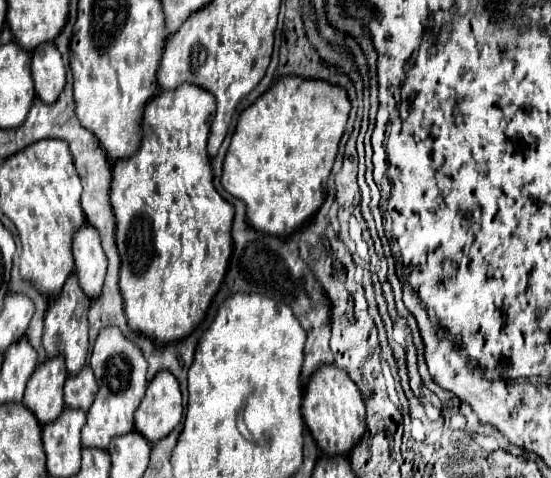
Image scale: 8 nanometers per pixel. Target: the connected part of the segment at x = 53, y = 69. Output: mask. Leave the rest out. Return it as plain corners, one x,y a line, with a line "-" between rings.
45,42
33,50
33,80
37,96
53,104
65,88
65,66
55,42

